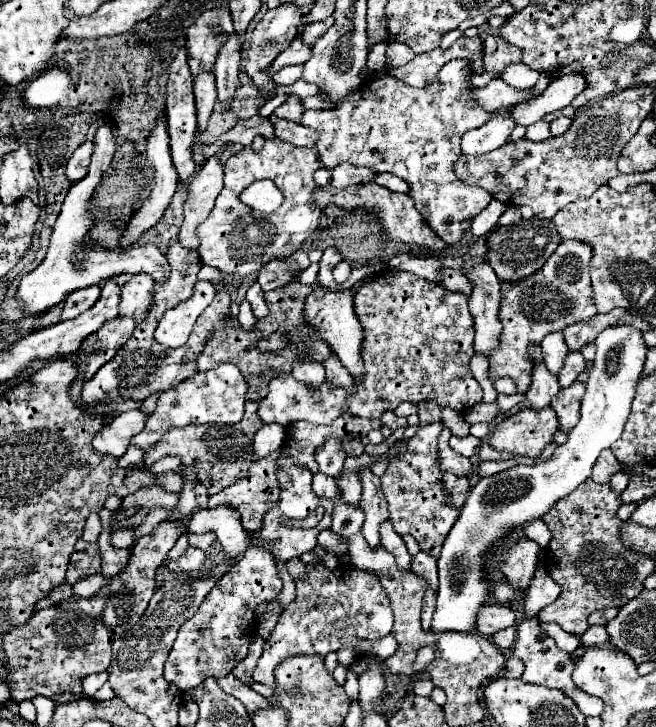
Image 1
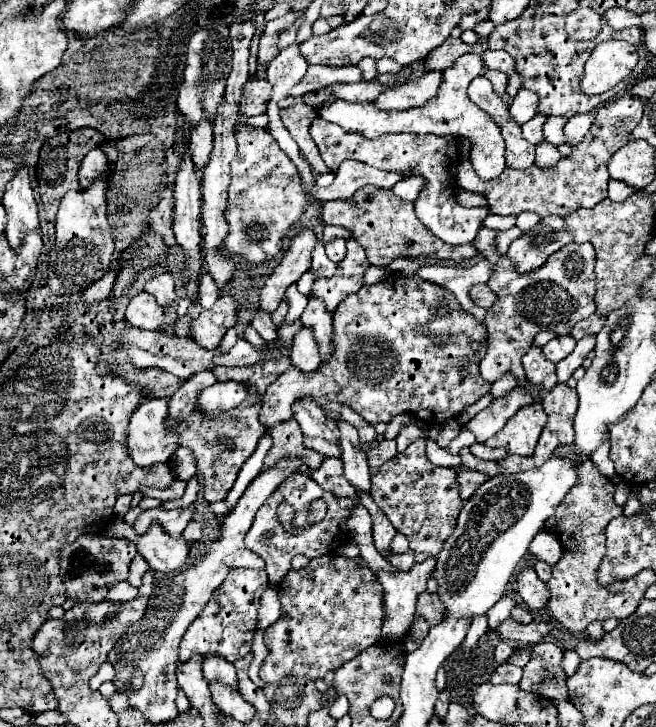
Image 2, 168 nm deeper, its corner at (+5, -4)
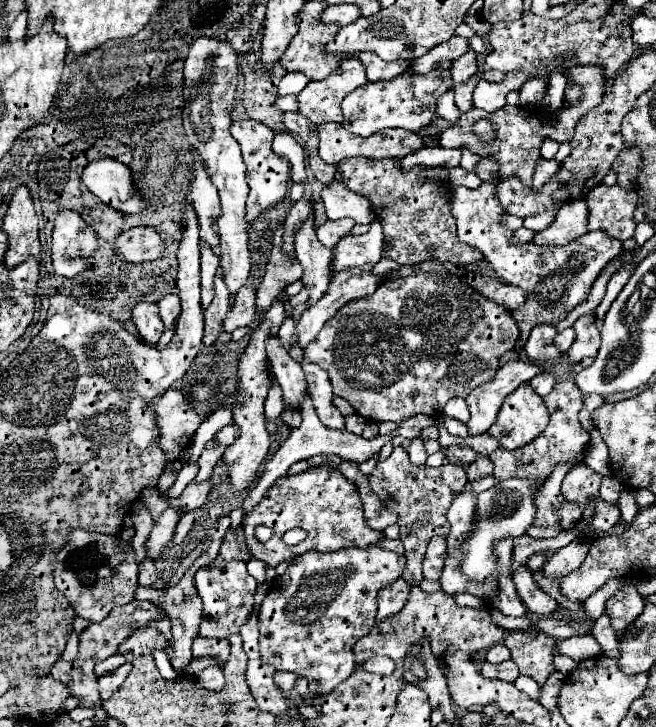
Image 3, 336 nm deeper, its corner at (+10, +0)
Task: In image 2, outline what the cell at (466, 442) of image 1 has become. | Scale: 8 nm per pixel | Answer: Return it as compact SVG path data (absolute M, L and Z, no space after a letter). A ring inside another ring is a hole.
M427 438L427 460L431 460L433 464L437 466L451 466L451 468L457 468L461 464L459 456L453 456L449 454L445 448L439 448L435 446L435 442L431 438Z

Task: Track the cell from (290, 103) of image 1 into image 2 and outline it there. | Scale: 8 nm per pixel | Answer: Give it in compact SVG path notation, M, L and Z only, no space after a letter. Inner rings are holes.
M299 102L295 106L289 106L285 110L281 110L281 120L285 124L285 128L289 130L289 134L293 136L293 140L299 144L301 154L305 156L305 160L309 162L309 166L313 168L313 172L317 174L327 174L331 170L327 170L323 158L319 156L319 150L313 142L313 138L309 136L309 126L315 120L315 108Z

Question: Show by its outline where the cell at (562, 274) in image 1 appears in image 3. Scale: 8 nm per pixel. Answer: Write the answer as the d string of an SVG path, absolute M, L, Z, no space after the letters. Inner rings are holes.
M496 180L482 182L476 190L454 186L448 202L452 208L452 216L458 222L458 240L476 246L502 282L514 284L526 292L524 304L518 310L510 312L520 330L514 350L520 350L534 326L558 322L562 316L570 314L578 304L582 304L588 298L594 280L608 264L608 260L622 252L622 244L614 238L608 238L606 232L596 230L586 232L584 236L576 238L566 246L534 246L530 242L512 246L508 242L512 230L500 224L504 210L502 206L498 206L498 200L494 198L494 182Z

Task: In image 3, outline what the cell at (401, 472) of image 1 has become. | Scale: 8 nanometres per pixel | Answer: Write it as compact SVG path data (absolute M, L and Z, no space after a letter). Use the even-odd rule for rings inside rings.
M398 446L392 450L392 454L386 460L380 460L372 474L368 474L370 490L378 496L382 506L390 512L398 514L398 526L400 526L400 540L404 542L404 572L402 578L416 586L422 582L422 558L428 542L434 536L448 536L450 526L446 522L446 510L450 508L450 502L462 492L466 486L466 472L460 464L442 464L438 468L430 466L416 466L408 460L408 452Z

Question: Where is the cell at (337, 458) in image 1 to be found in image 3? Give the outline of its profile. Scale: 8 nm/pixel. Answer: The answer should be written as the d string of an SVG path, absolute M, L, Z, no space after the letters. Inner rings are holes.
M278 334L268 336L266 340L266 354L272 360L272 370L282 386L284 392L284 406L298 410L304 396L308 394L306 388L306 374L302 366L288 354L288 350L282 346Z

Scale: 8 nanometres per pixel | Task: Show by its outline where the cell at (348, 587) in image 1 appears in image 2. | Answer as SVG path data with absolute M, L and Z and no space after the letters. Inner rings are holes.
M327 554L313 558L307 568L289 570L287 576L277 584L277 592L281 600L281 618L265 630L265 646L269 648L269 654L259 670L259 676L265 684L279 682L279 678L285 676L309 676L311 680L319 680L381 638L383 588L361 556L343 558L337 554Z

